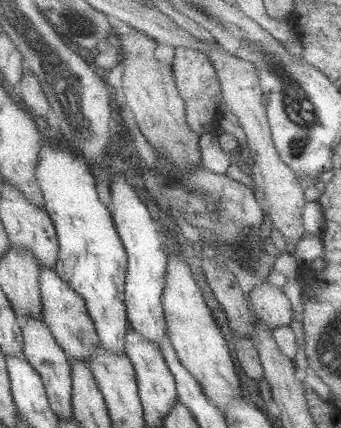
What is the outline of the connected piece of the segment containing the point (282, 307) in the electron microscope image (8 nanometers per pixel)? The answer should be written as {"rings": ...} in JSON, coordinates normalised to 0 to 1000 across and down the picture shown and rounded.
{"rings":[[[757,659],[751,671],[733,680],[724,699],[748,743],[765,752],[783,752],[783,762],[798,769],[845,762],[862,743],[856,710],[821,671],[786,661],[780,671],[762,673]]]}

